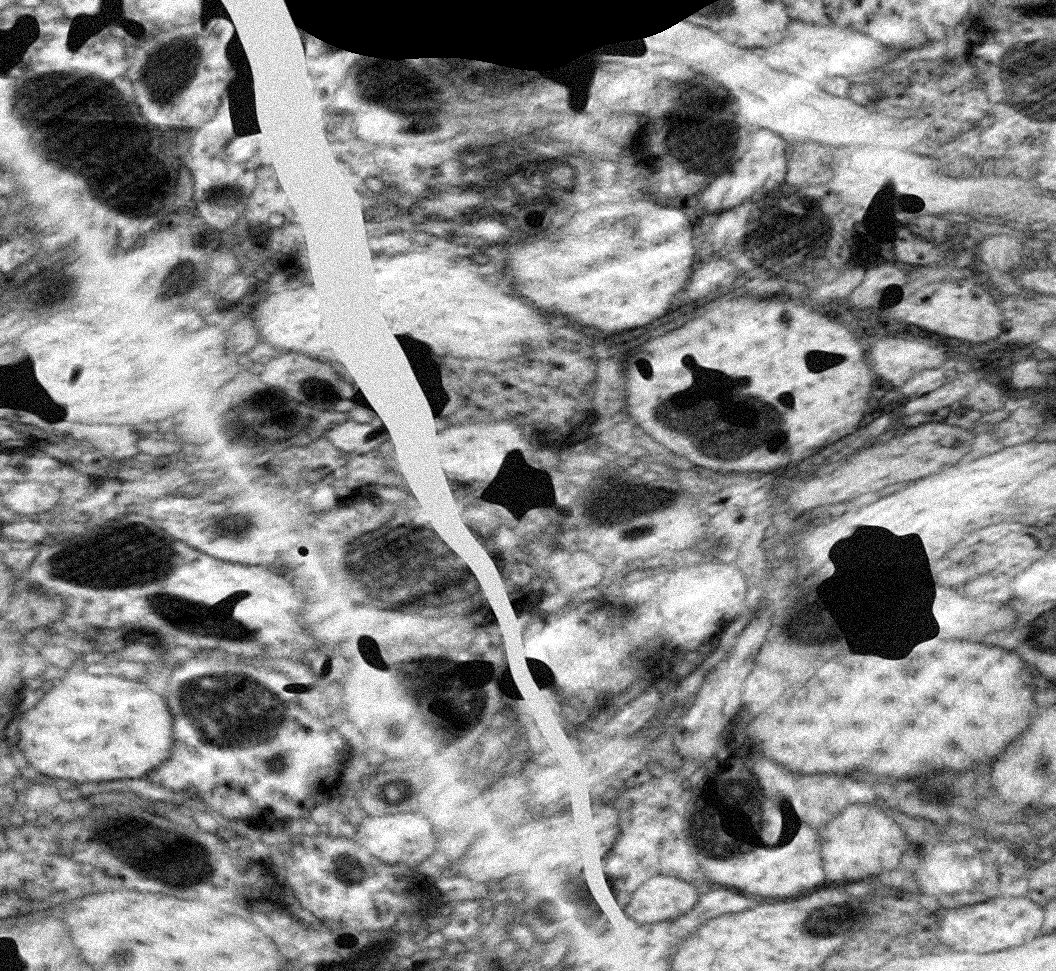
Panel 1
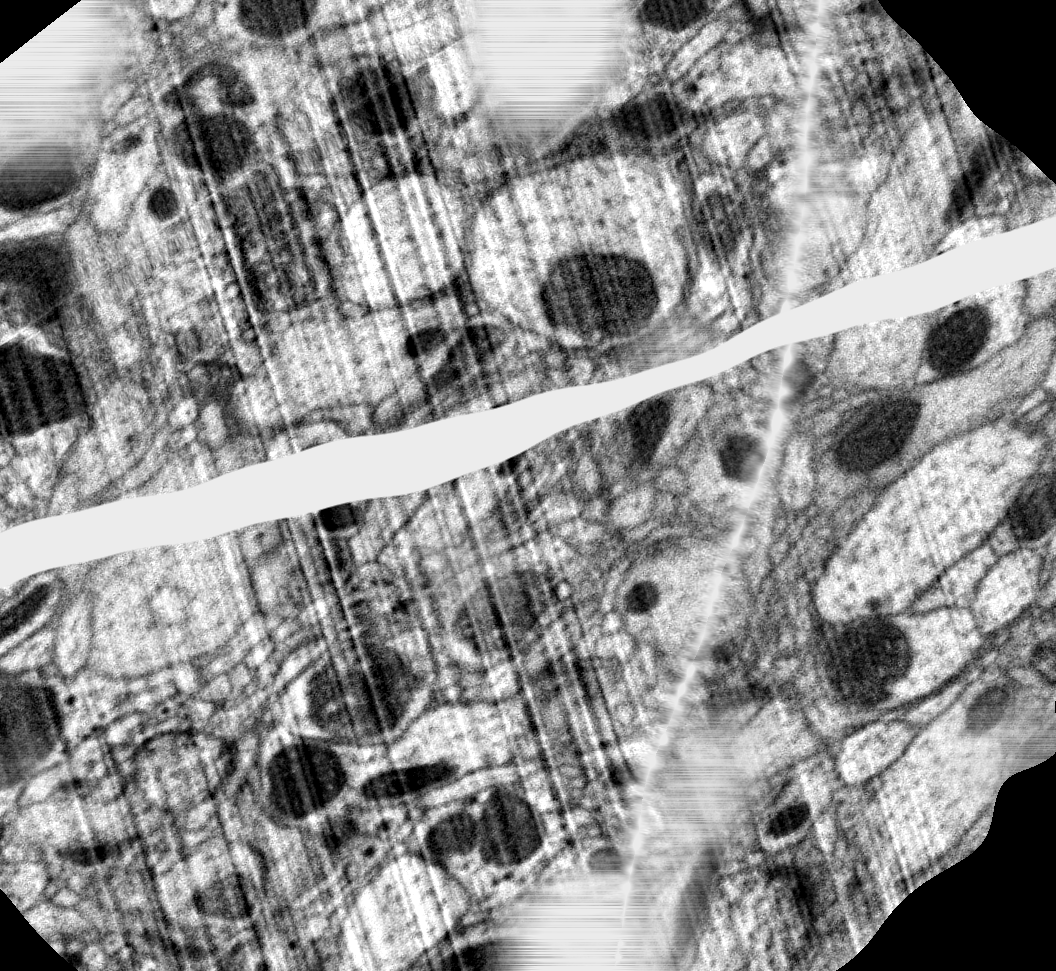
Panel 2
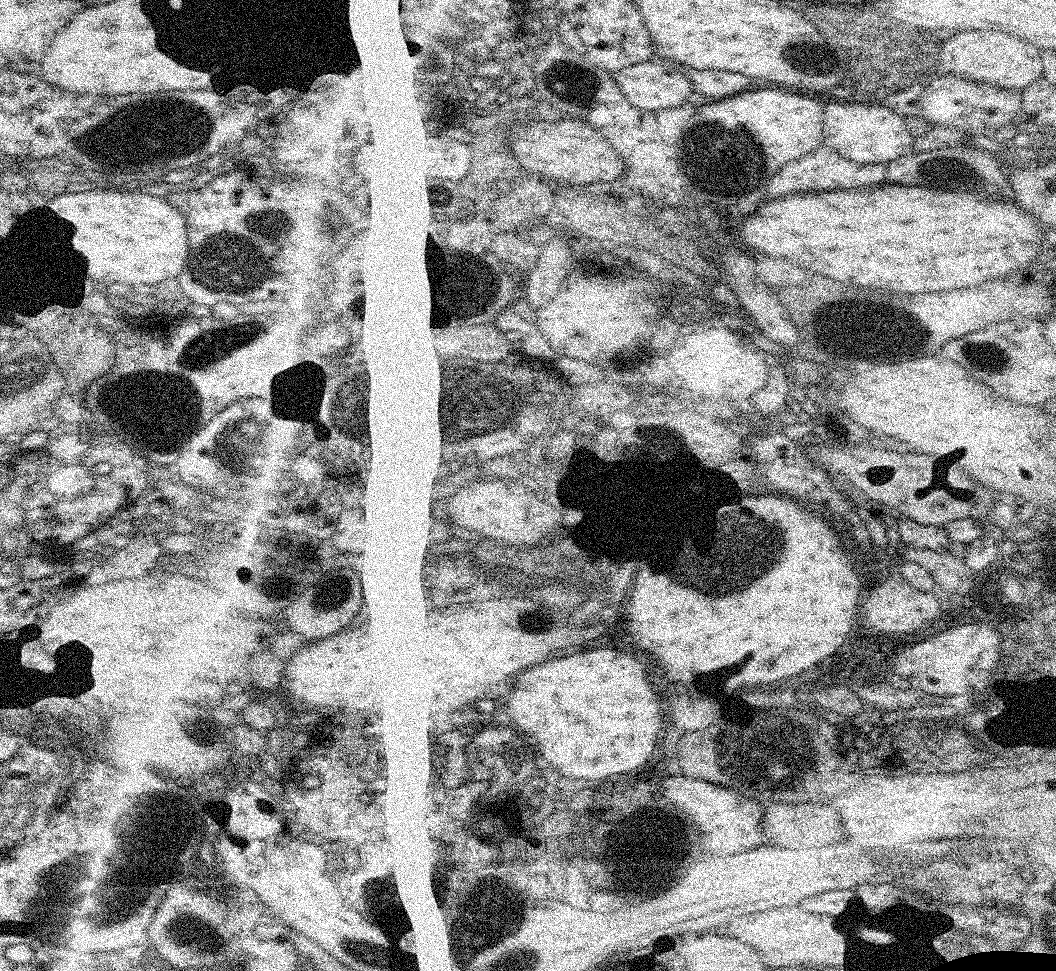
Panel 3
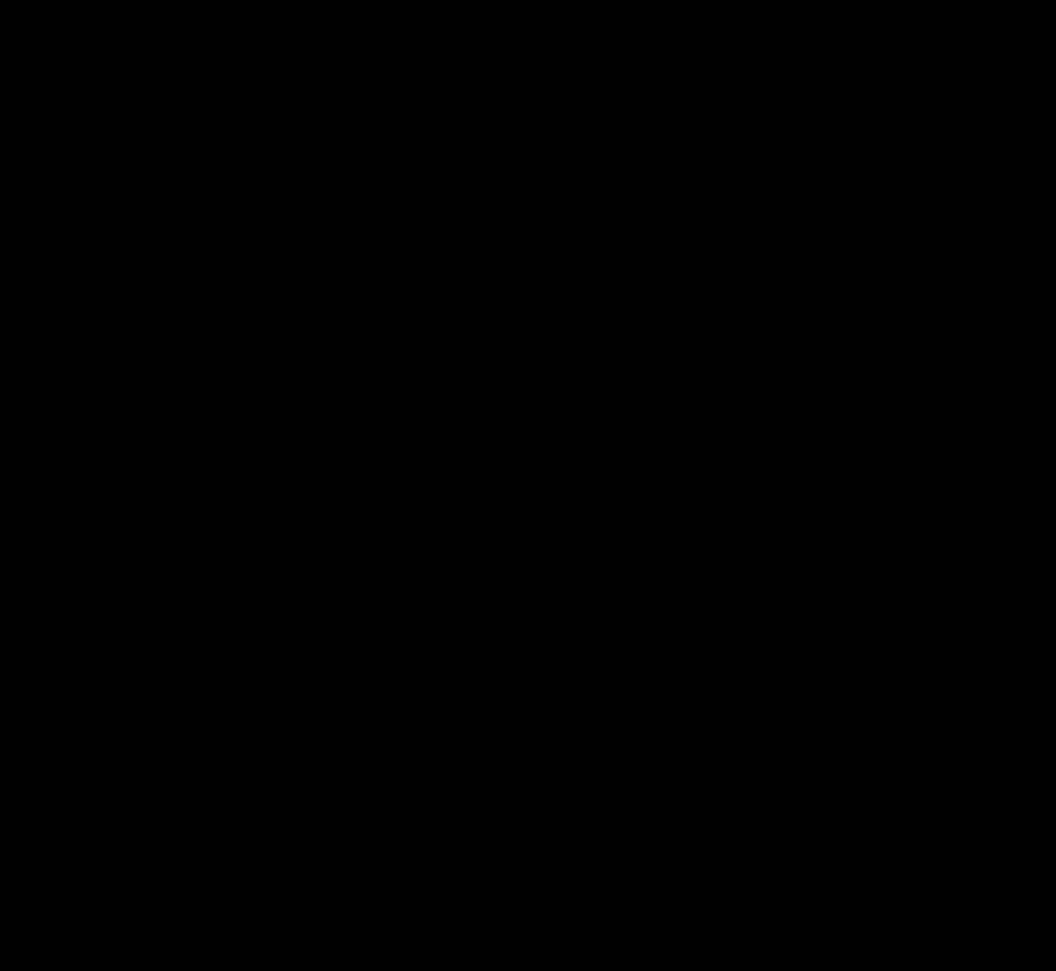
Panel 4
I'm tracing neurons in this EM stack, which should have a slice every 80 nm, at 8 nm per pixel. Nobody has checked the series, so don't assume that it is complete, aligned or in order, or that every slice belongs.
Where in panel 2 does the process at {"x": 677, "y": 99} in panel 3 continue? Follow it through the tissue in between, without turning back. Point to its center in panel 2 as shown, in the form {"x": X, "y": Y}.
{"x": 864, "y": 753}

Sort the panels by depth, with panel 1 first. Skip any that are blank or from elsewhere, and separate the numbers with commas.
1, 3, 2

